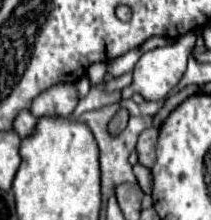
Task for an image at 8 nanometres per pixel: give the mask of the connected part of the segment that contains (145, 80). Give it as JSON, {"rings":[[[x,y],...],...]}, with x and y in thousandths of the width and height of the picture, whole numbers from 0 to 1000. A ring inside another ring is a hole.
{"rings":[[[896,145],[896,155],[867,155],[839,182],[839,200],[820,200],[820,209],[763,209],[763,218],[687,236],[659,264],[659,282],[640,291],[630,382],[611,400],[592,400],[583,427],[573,427],[583,455],[621,445],[640,418],[659,418],[687,455],[773,455],[820,409],[820,391],[839,391],[839,373],[858,364],[858,345],[886,309],[886,273],[896,273],[896,245],[905,245],[915,209],[924,209],[924,155]]]}

